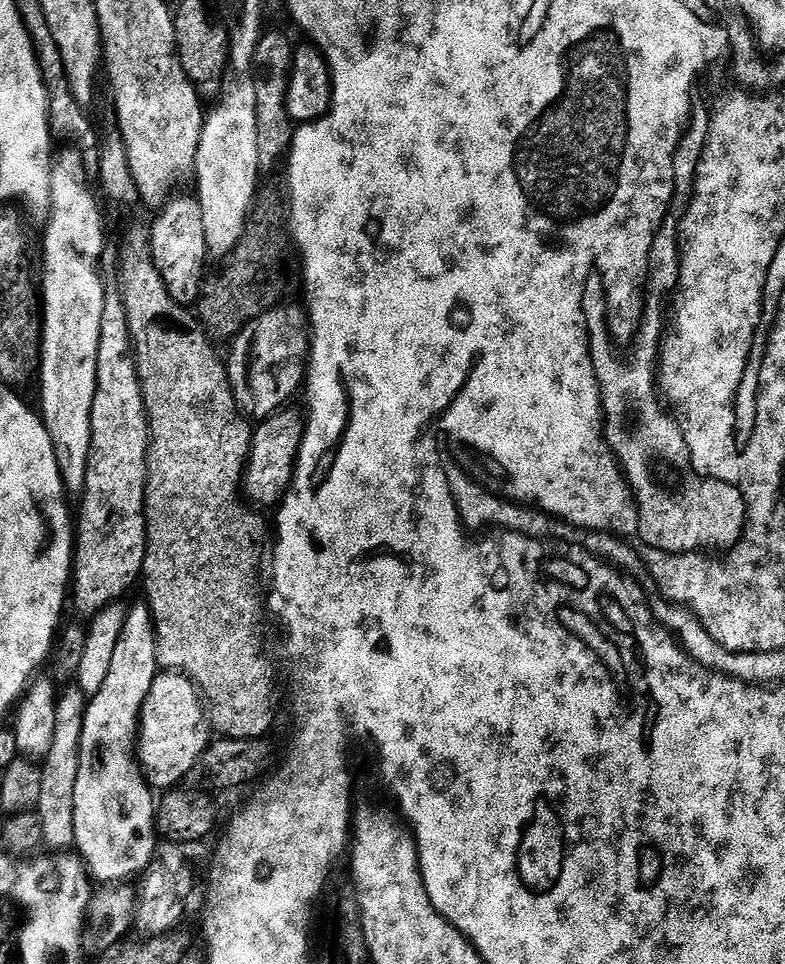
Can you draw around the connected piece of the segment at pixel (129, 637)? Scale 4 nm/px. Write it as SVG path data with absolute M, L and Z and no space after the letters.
M140 602L127 609L127 616L124 625L122 626L121 636L117 640L117 646L114 649L114 656L111 659L110 670L106 677L106 682L103 683L102 688L98 690L96 696L91 697L87 701L87 708L84 711L84 729L81 734L81 764L78 770L77 782L74 785L74 838L75 851L79 859L83 860L87 871L90 873L93 881L99 882L101 885L119 885L121 882L128 882L132 879L131 876L136 876L139 872L147 873L152 867L152 859L156 856L156 832L158 833L158 804L152 795L153 789L150 787L139 763L137 757L134 755L134 745L138 740L138 729L140 726L140 712L144 709L146 698L150 694L150 686L154 686L158 675L158 665L156 662L156 625L152 623L152 614L148 610L147 603Z

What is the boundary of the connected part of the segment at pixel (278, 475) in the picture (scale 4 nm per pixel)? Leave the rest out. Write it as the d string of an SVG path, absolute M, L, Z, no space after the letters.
M281 409L253 429L249 465L242 486L245 497L258 508L277 507L291 489L295 476L296 460L306 438L306 424L303 415L288 409Z

